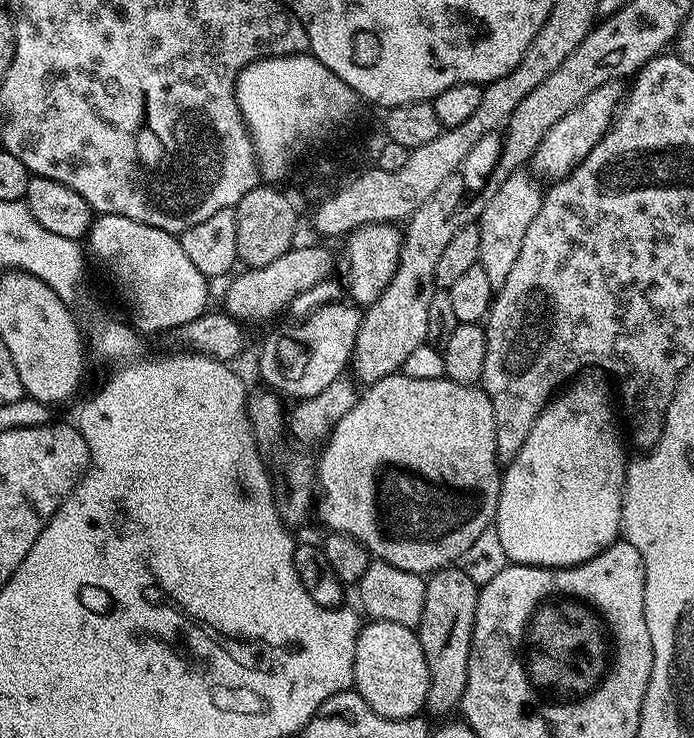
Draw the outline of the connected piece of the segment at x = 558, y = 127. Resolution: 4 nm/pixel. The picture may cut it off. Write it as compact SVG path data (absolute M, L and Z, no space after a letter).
M616 82L598 86L577 108L558 118L558 122L554 122L552 129L542 138L536 153L531 156L530 168L547 182L562 180L571 174L584 161L586 154L590 154L590 150L594 150L594 146L607 135L617 119L621 107L619 86Z

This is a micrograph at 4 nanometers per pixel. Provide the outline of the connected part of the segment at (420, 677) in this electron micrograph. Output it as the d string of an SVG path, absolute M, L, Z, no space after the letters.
M372 620L356 636L352 682L355 691L387 720L410 720L423 709L428 693L428 667L419 635L398 622Z

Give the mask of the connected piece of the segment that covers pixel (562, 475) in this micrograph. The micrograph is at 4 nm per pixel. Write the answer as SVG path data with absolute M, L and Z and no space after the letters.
M604 370L581 371L578 378L573 379L559 395L549 400L547 406L542 410L542 414L534 422L530 435L526 437L526 442L522 442L522 450L513 458L511 464L503 469L494 527L498 532L498 537L502 540L502 547L507 559L511 563L534 564L538 568L572 568L575 564L584 564L588 560L593 560L599 552L604 552L610 545L617 543L622 532L620 519L624 505L626 459L624 460L624 440L620 437L619 426L616 425L616 408L612 405L614 384L613 381L612 384L608 381L608 376L609 373Z

